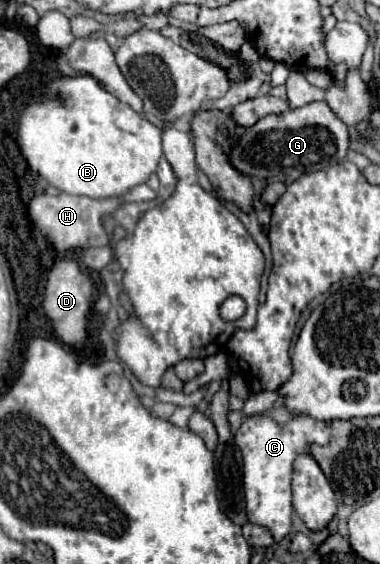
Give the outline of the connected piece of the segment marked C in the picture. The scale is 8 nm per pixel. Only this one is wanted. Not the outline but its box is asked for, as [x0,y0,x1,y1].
[234,415,332,543]

